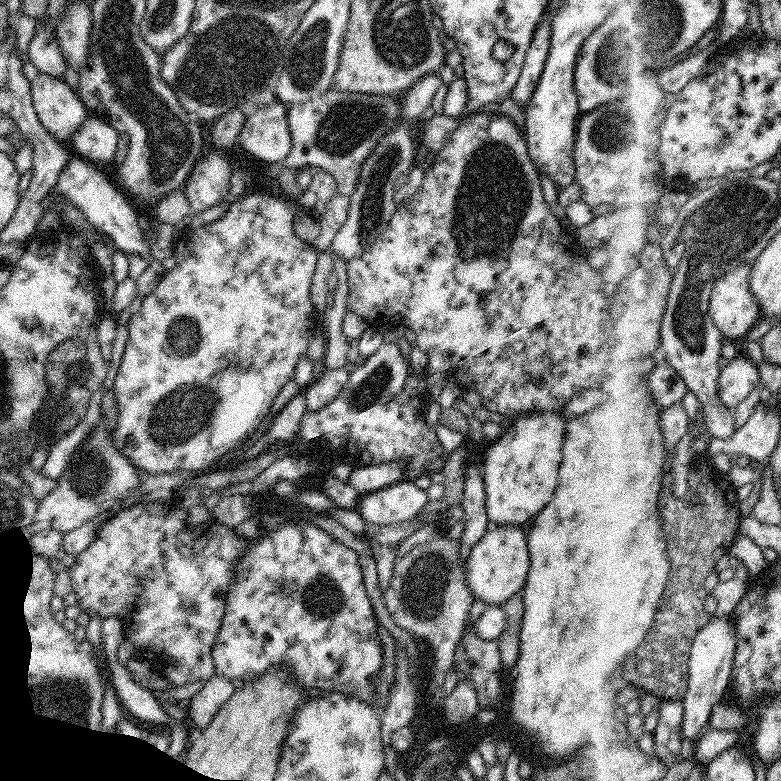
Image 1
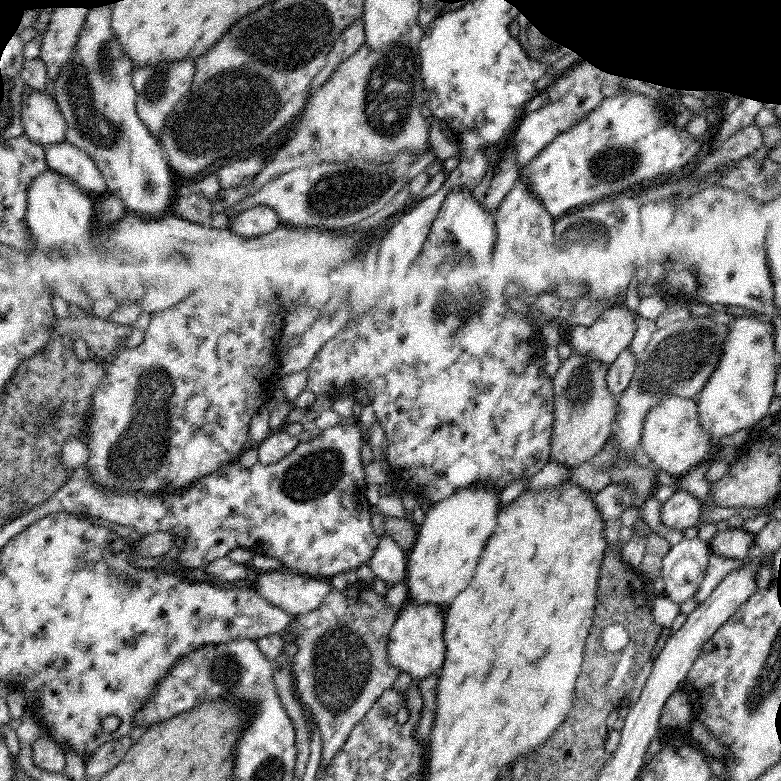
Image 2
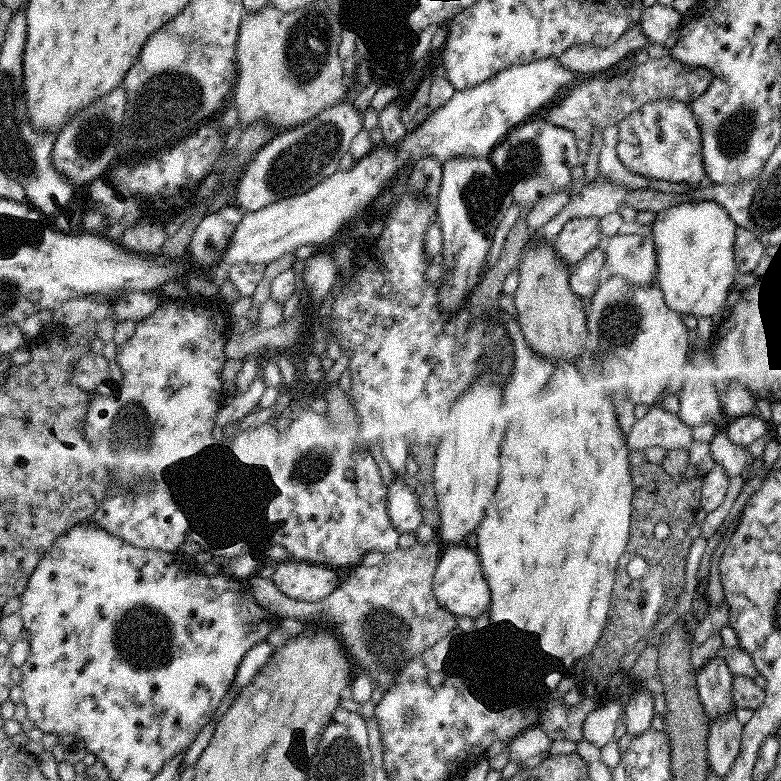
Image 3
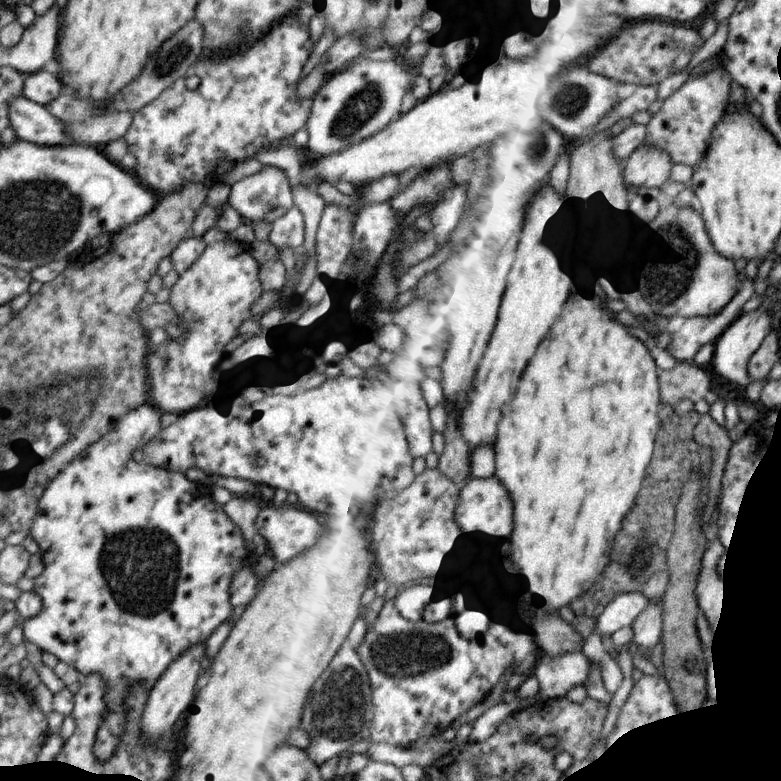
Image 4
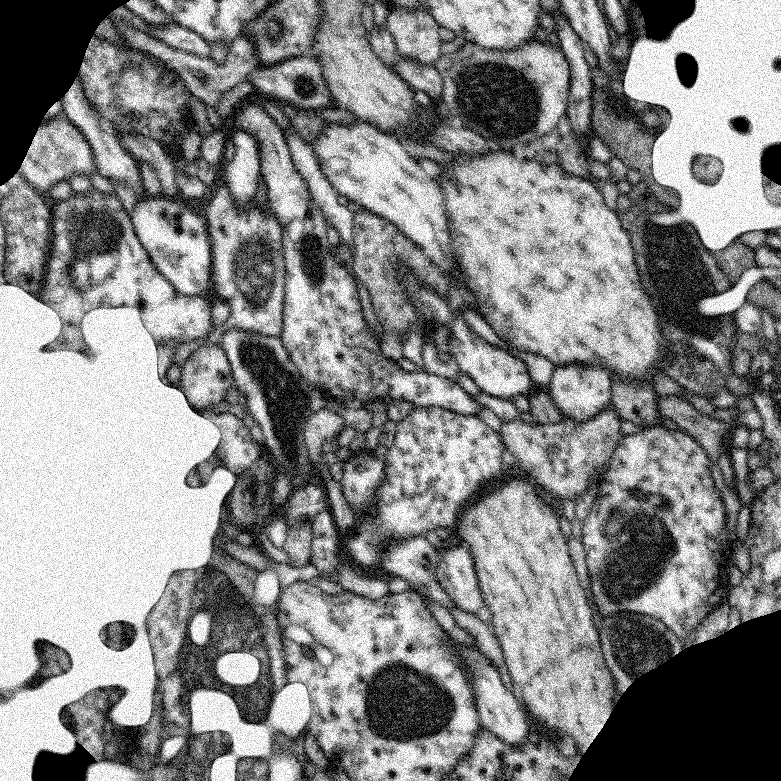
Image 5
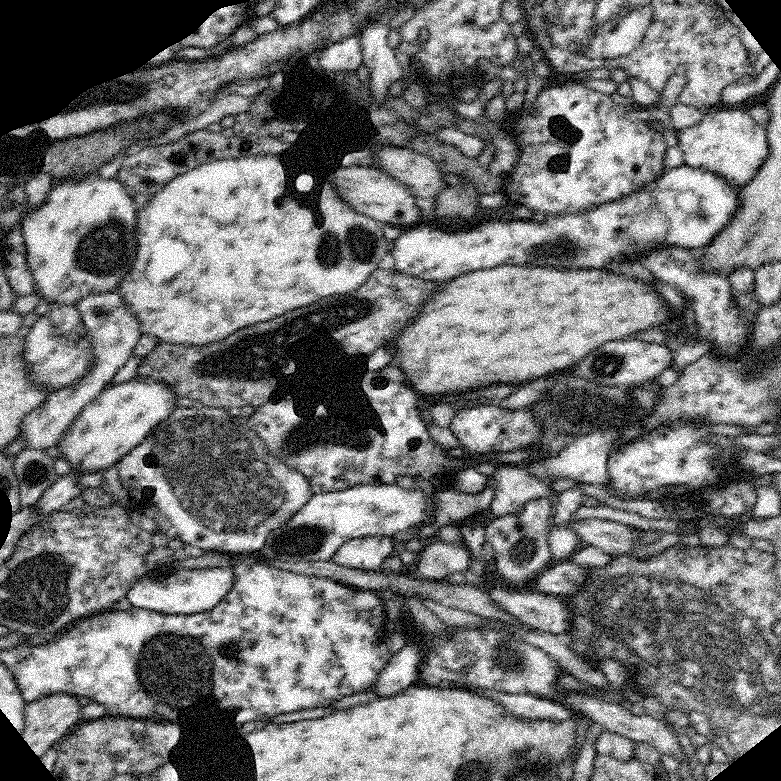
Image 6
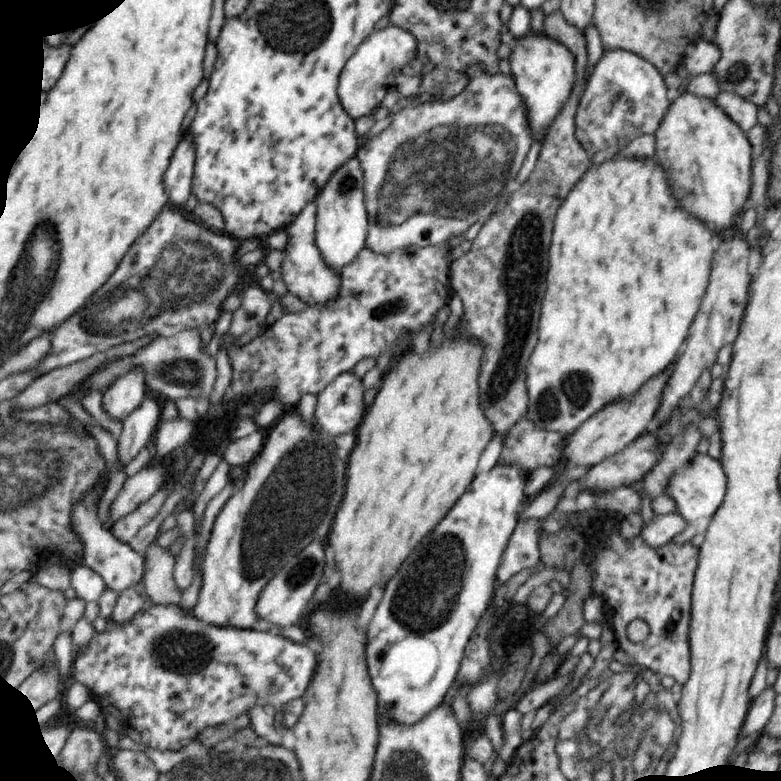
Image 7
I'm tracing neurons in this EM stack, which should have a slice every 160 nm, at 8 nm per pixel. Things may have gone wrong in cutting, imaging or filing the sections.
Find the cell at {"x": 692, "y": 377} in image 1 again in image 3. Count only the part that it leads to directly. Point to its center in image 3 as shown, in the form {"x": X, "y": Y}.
{"x": 635, "y": 258}

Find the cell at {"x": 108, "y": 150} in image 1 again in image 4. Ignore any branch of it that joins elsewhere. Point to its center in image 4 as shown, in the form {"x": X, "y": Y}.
{"x": 42, "y": 88}

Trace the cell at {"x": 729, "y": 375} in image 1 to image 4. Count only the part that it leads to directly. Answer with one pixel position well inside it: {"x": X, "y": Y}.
{"x": 733, "y": 348}

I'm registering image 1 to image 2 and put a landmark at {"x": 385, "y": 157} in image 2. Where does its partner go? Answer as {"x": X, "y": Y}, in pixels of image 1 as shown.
{"x": 403, "y": 73}

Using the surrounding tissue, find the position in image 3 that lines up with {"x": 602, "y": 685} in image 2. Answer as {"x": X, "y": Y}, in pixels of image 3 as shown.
{"x": 644, "y": 605}

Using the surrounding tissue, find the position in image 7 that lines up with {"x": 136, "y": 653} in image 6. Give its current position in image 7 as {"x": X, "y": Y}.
{"x": 338, "y": 1}

